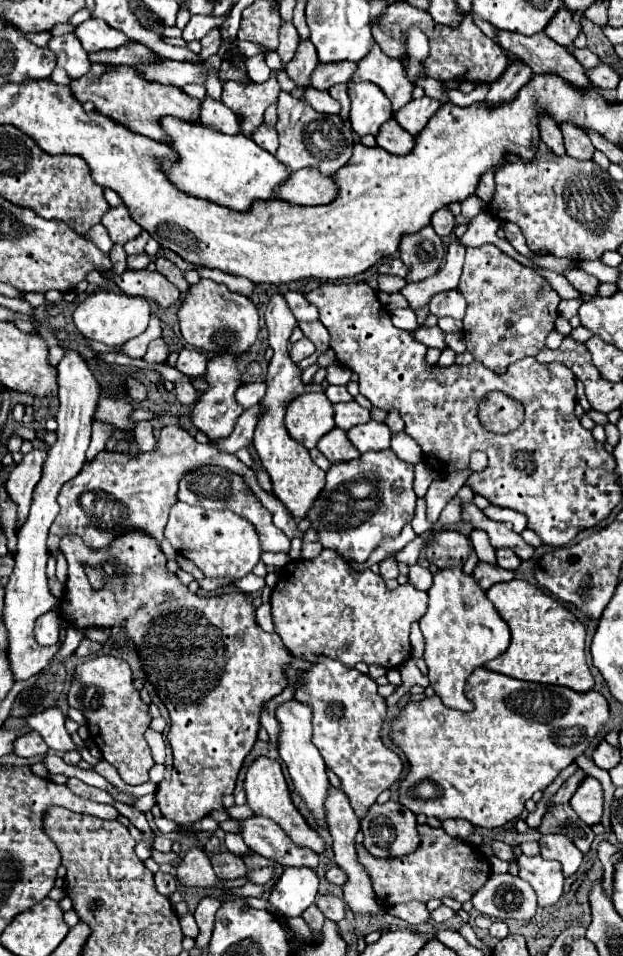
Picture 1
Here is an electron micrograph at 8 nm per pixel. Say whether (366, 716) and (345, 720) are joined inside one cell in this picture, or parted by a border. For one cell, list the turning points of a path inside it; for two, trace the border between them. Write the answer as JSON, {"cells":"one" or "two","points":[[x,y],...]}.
{"cells":"one","points":[[353,711]]}

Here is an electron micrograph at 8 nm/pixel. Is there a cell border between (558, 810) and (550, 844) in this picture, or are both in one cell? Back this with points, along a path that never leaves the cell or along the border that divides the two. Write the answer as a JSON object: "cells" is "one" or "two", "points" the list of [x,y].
{"cells":"two","points":[[542,834],[558,833],[566,835],[584,852]]}

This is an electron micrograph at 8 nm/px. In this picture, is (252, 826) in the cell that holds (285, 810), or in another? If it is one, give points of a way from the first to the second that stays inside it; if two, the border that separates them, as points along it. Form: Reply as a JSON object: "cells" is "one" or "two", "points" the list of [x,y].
{"cells":"two","points":[[254,814],[272,819],[285,831],[291,838],[291,841],[294,841],[298,846],[303,846],[320,854]]}

